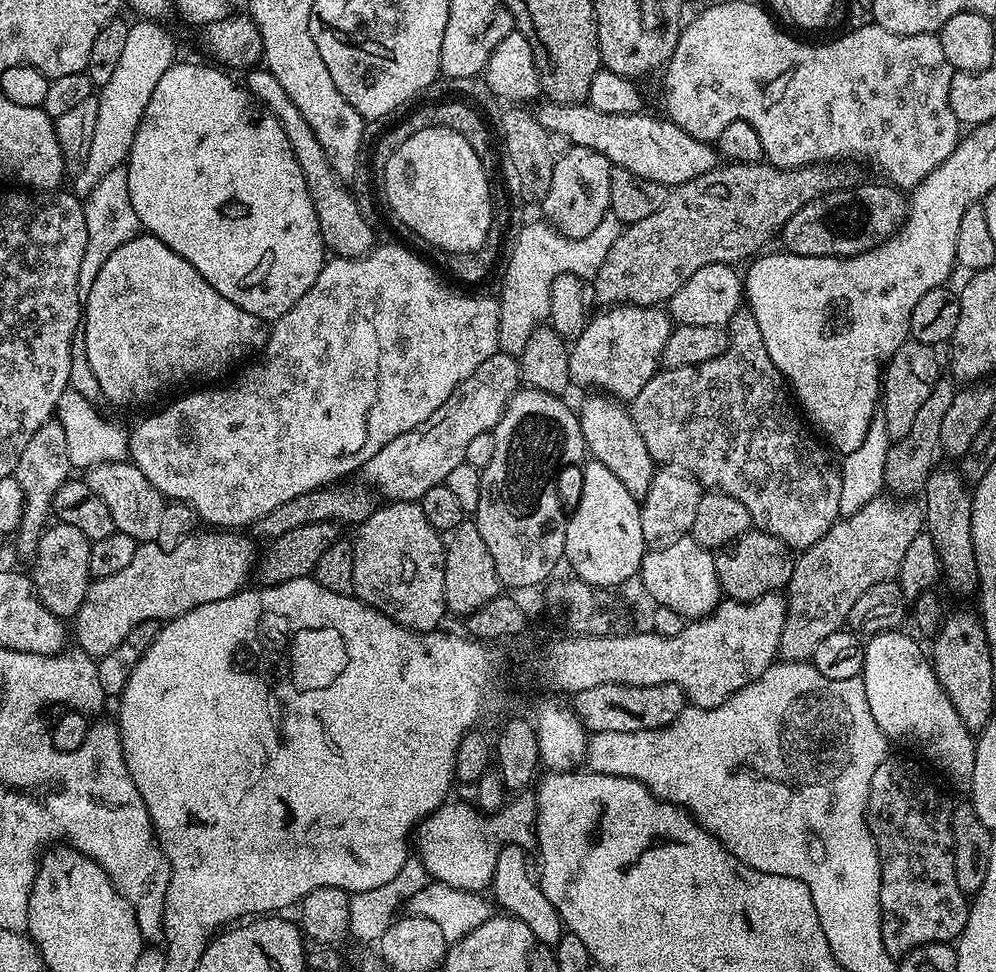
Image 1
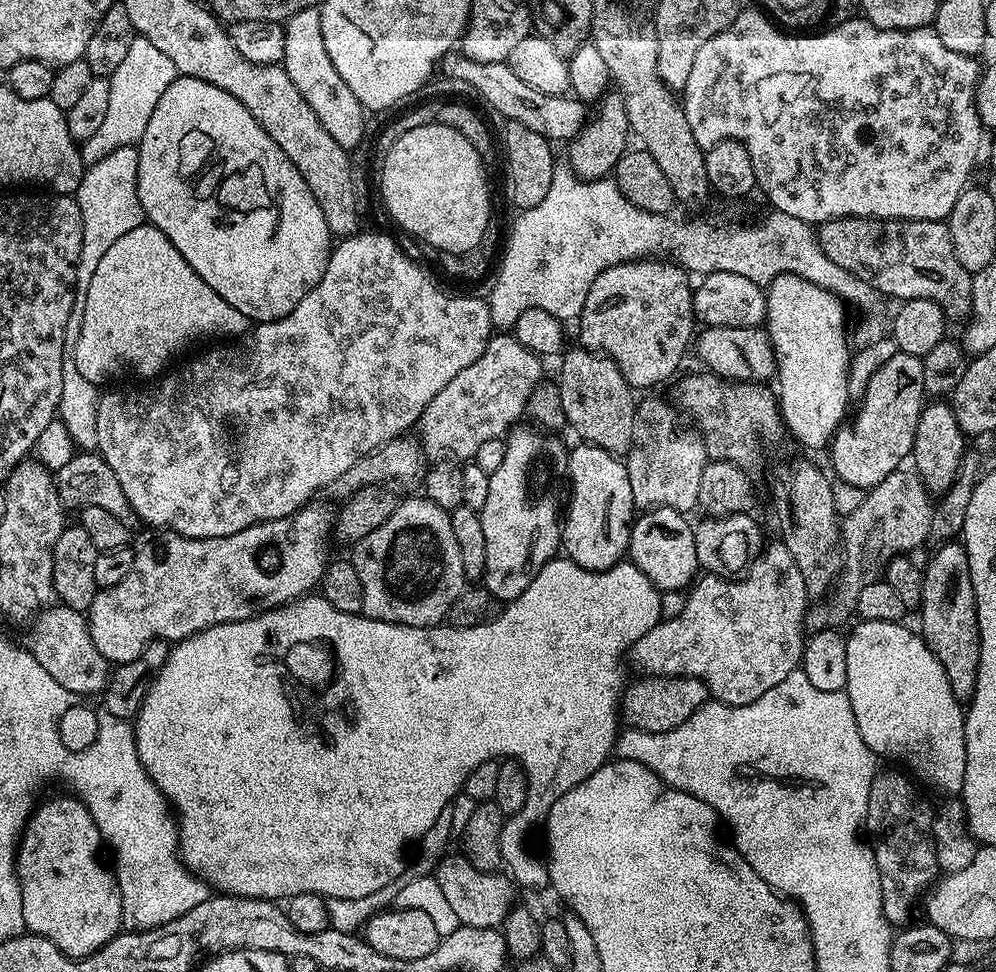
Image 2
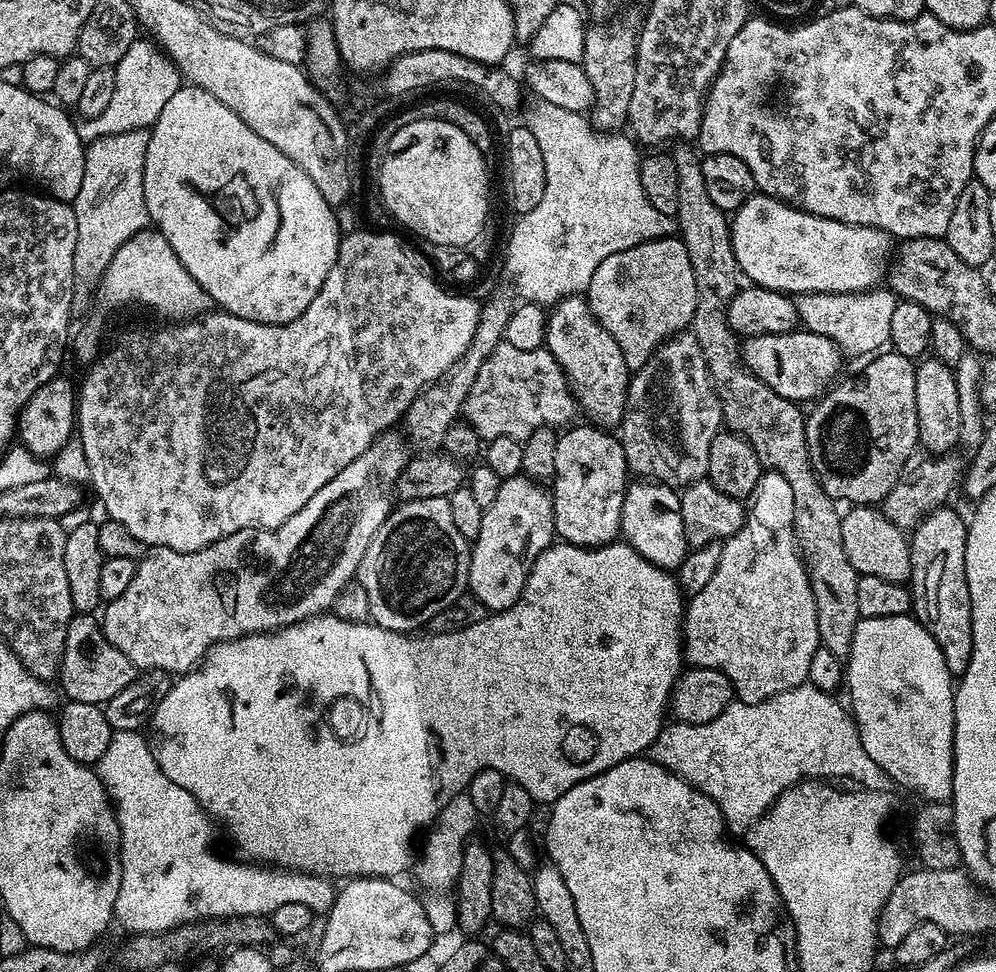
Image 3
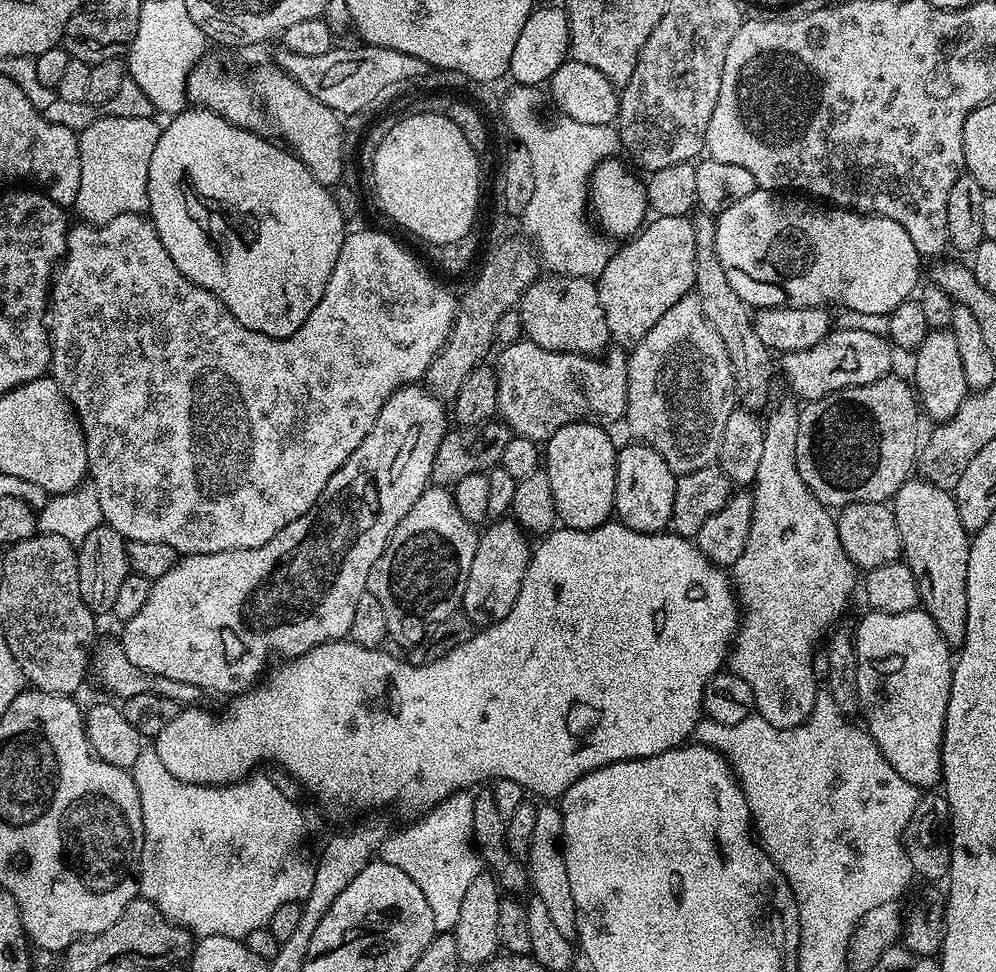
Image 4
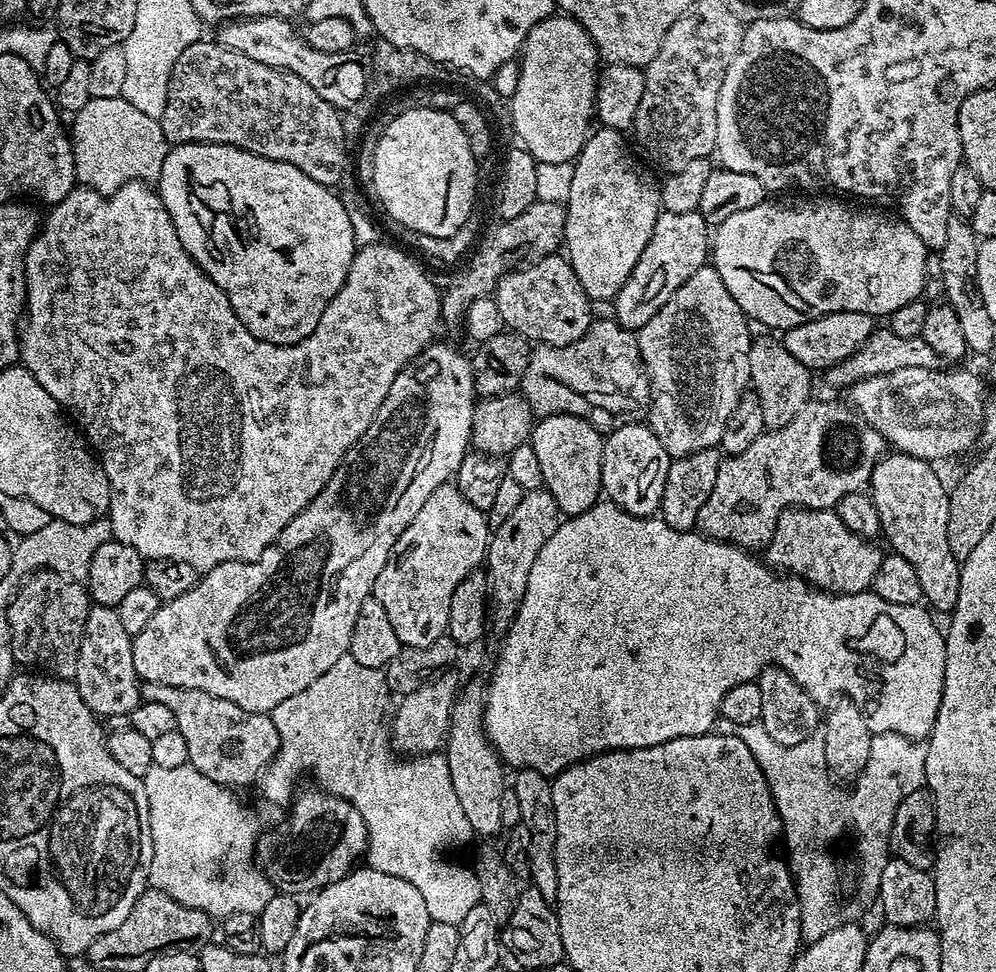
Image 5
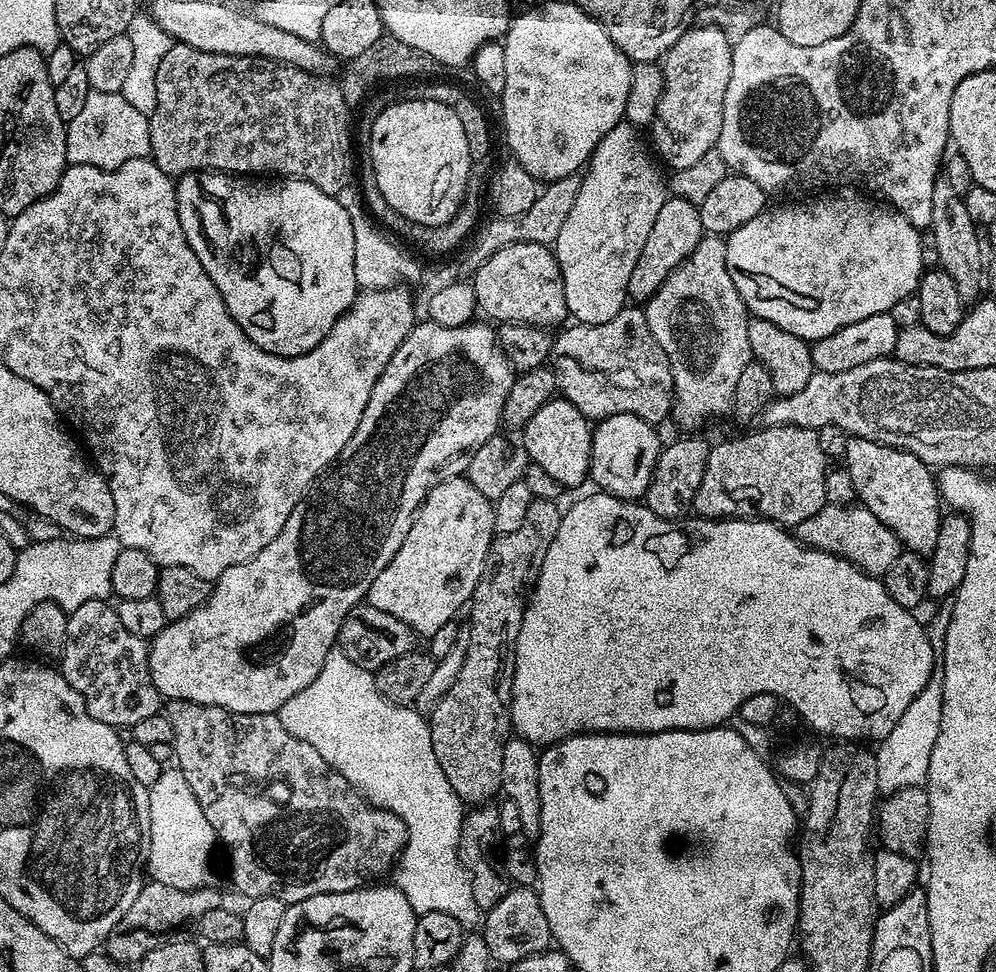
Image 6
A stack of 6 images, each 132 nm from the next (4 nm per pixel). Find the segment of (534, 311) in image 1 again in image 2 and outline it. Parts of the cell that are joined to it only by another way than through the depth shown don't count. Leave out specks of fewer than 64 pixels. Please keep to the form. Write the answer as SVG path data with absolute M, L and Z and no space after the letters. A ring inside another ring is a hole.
M557 166L554 170L554 178L550 178L550 190L546 194L546 198L542 198L542 202L538 202L538 206L534 206L530 210L520 212L517 220L513 222L512 229L506 232L506 239L502 244L502 254L499 257L500 269L496 272L496 285L492 288L492 293L486 296L486 303L490 310L490 318L492 319L492 327L496 330L512 330L515 329L518 318L522 318L522 314L526 314L526 310L546 310L546 314L556 317L561 322L575 321L582 314L582 306L586 306L586 294L590 294L590 286L594 286L594 278L598 278L598 274L602 274L602 270L606 270L615 264L623 264L626 260L635 260L637 258L660 258L667 254L675 263L679 264L685 272L695 274L700 272L701 277L710 275L711 272L725 272L726 274L742 274L742 278L750 278L750 282L761 286L771 284L774 278L784 276L785 274L794 274L806 278L806 282L814 282L814 286L825 288L828 292L833 292L835 296L843 298L849 305L852 304L872 304L878 300L878 294L866 282L862 282L854 274L850 274L846 270L842 270L842 266L838 266L834 262L830 262L830 258L826 258L826 254L820 248L819 239L814 235L813 225L802 222L798 218L793 218L790 214L782 214L781 212L769 211L768 221L765 224L752 224L749 228L743 228L740 224L703 224L702 221L696 220L693 224L683 224L680 220L675 220L675 215L661 214L651 212L650 210L642 210L638 206L634 206L634 202L630 202L630 198L626 198L622 194L622 190L616 185L615 179L605 178L603 180L582 180L571 168L567 166Z

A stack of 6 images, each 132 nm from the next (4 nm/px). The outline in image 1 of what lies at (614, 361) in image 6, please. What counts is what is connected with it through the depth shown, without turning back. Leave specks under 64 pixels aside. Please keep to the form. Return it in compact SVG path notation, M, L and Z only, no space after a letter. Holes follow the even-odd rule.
M496 351L490 358L486 358L486 362L482 362L482 366L478 366L478 370L474 370L474 374L470 374L470 378L466 378L466 382L462 382L453 390L450 398L446 398L446 402L442 402L442 406L438 406L438 410L434 410L434 414L430 414L430 418L426 418L424 424L418 425L406 434L398 434L394 442L386 442L386 446L382 446L382 450L378 450L378 454L374 454L374 458L370 458L370 462L364 464L362 476L365 476L363 479L367 487L375 490L388 502L398 500L419 502L431 487L443 485L446 474L450 474L454 466L465 463L466 446L470 446L470 441L477 434L486 434L495 429L510 398L521 384L519 359Z

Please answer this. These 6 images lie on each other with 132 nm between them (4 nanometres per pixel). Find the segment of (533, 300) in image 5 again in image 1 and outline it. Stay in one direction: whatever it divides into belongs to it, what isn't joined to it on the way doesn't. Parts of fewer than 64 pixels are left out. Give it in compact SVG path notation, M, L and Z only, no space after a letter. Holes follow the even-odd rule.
M588 394L578 407L582 438L591 459L602 462L606 470L617 476L618 482L630 490L630 494L642 498L650 490L650 482L656 477L658 465L653 460L638 426L634 426L631 411L621 401L607 394Z

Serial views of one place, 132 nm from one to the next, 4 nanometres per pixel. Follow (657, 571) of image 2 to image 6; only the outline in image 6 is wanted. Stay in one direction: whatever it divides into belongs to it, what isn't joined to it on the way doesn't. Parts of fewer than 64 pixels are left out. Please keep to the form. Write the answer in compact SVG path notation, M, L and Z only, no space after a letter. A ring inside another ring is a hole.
M614 414L599 421L592 430L592 445L590 446L590 480L601 492L609 492L619 500L639 501L650 486L650 478L654 474L654 466L660 457L662 439L653 425L634 414Z

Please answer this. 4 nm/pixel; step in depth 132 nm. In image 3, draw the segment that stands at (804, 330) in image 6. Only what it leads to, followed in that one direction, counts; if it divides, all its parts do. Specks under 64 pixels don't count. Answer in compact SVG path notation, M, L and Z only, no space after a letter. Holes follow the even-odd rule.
M763 194L749 196L736 209L730 235L743 279L785 294L867 292L881 283L890 260L890 240L880 229L815 216Z

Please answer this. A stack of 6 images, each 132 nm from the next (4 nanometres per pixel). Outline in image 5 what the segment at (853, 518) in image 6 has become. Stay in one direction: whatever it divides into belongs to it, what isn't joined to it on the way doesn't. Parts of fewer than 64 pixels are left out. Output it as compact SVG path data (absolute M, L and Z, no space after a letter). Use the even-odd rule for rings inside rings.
M786 508L784 509L784 513L782 513L776 520L776 525L774 526L774 538L768 543L766 549L766 560L773 569L779 570L781 573L790 576L802 576L807 584L812 585L813 588L819 588L822 592L834 592L842 596L849 596L850 594L867 592L871 589L872 583L874 582L874 574L878 574L878 566L882 566L882 558L885 555L881 549L876 549L876 546L875 543L863 540L858 534L846 530L846 525L843 524L842 518L838 518L838 514L834 510L826 508Z

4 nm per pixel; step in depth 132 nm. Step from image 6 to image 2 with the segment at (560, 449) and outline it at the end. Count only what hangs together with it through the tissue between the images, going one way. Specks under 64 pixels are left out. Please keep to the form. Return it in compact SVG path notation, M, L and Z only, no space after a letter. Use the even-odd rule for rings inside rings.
M577 443L577 448L567 453L566 472L572 483L572 497L568 500L568 516L562 520L562 548L567 559L573 560L591 572L604 572L610 566L621 563L627 557L632 533L634 505L630 494L630 478L625 461L619 455L602 450L593 444Z

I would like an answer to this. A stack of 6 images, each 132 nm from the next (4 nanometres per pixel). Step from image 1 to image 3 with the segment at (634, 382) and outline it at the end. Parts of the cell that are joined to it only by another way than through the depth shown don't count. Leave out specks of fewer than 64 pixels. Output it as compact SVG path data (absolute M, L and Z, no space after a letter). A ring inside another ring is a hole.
M672 234L610 254L594 270L586 293L596 320L618 342L632 370L641 368L664 341L691 325L697 298L690 254L684 241Z

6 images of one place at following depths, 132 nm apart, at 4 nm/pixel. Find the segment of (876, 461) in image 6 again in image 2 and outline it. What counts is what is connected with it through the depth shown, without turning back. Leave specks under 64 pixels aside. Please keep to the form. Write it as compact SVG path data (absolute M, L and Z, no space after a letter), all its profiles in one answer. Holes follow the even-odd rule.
M949 542L935 549L936 553L923 565L922 602L919 635L928 643L928 649L942 662L950 690L961 702L971 700L978 682L978 658L980 657L980 635L974 586L970 578L968 555L963 543Z

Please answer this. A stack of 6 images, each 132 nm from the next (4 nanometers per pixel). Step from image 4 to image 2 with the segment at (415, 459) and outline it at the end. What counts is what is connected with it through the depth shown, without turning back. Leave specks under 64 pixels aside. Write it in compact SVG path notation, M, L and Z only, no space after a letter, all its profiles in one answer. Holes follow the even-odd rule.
M309 502L289 516L283 516L277 520L264 520L246 530L238 530L238 534L226 534L222 538L186 538L185 536L168 534L165 535L165 540L161 542L160 549L139 549L134 558L134 566L130 566L130 574L126 574L126 578L122 578L122 582L118 582L118 586L99 589L94 602L88 607L86 613L88 629L90 630L90 638L94 638L94 646L98 646L98 654L102 654L102 658L106 658L109 665L112 666L134 662L134 658L138 658L138 654L142 654L142 650L146 650L146 646L151 640L179 642L187 636L206 630L210 626L248 620L251 616L256 616L260 612L278 608L282 604L300 599L301 596L309 595L319 585L324 576L324 571L328 569L330 557L333 555L333 553L331 554L332 544L334 545L334 512L327 508L327 506L329 507L327 503L324 503L325 505L316 503Z

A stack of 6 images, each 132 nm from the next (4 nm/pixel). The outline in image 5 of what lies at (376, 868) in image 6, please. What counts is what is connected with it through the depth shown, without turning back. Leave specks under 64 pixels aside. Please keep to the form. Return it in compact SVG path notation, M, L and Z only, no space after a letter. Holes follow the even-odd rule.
M158 682L144 684L142 696L150 702L162 702L162 706L174 713L176 731L180 732L184 739L184 752L188 755L188 763L194 770L206 774L206 778L218 782L224 788L241 790L240 788L246 787L247 784L255 785L265 766L276 756L280 739L269 713L242 710L242 706L234 706L234 702L226 702L226 698L214 698L214 694L206 694L206 690L186 690L178 686L162 686ZM323 790L315 791L301 791L290 805L289 828L273 836L261 835L256 846L255 859L260 871L273 889L285 896L300 898L303 892L315 894L338 882L361 863L368 851L368 831L362 814L349 800Z

